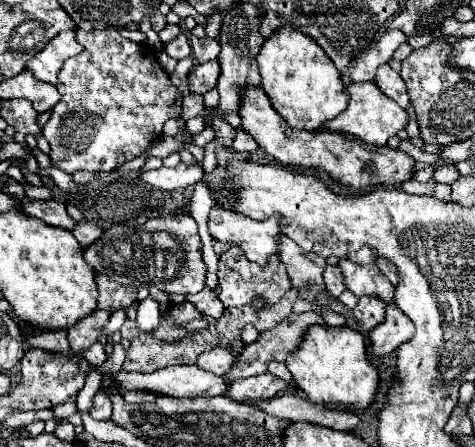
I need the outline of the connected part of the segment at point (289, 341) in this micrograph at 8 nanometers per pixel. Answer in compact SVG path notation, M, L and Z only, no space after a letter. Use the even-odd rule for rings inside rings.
M304 312L304 314L290 314L286 320L282 320L276 328L272 330L264 330L260 332L258 340L254 344L248 344L244 346L240 358L238 358L238 364L234 364L234 368L226 374L226 378L230 380L238 380L238 378L248 378L248 376L258 376L258 374L264 374L268 370L268 364L272 360L278 360L278 362L286 362L286 358L298 350L298 346L302 344L304 340L304 334L310 326L324 326L328 328L328 324L324 322L324 318L320 318L316 312Z

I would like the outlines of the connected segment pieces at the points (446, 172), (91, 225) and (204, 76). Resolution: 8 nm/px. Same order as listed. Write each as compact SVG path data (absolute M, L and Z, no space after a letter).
M443 166L434 173L434 181L451 185L459 177L459 172L455 166Z
M82 220L82 222L74 228L74 236L76 236L76 240L80 242L82 248L86 248L86 246L90 246L94 240L98 240L100 234L102 234L102 228L100 228L96 222L92 222L92 220Z
M218 60L198 64L190 74L188 74L188 86L194 94L206 94L208 90L216 88L220 76L220 64Z

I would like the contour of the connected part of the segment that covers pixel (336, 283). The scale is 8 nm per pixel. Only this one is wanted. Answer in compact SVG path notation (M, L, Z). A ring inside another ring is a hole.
M326 266L326 270L324 270L324 282L326 282L328 292L330 292L334 298L338 298L338 296L346 290L346 286L344 286L344 276L342 276L342 270L340 270L338 266Z

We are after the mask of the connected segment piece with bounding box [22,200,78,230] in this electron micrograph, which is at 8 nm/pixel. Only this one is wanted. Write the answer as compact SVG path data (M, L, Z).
M24 200L22 204L24 204L24 208L28 208L30 216L40 218L46 224L62 226L62 228L68 228L68 230L72 230L78 224L66 212L66 206L62 202L56 202L56 200L50 200L50 202L44 202L44 200Z

